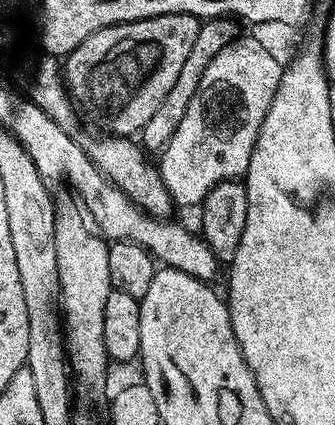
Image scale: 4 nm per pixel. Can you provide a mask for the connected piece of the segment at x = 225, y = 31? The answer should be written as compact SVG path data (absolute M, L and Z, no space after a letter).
M231 16L201 21L198 40L194 40L194 45L190 47L186 61L178 72L178 80L174 80L174 88L170 88L170 93L166 95L166 100L162 100L162 105L154 111L154 116L146 120L142 131L142 145L145 151L163 151L174 136L174 132L178 132L178 124L182 124L182 116L186 116L186 108L190 108L190 100L194 100L194 92L198 92L198 84L202 82L202 72L206 72L206 64L210 64L210 60L214 60L214 56L218 56L222 48L236 41L238 37L236 26L238 26L237 19Z

